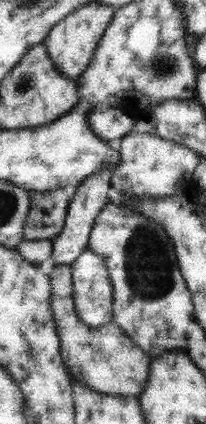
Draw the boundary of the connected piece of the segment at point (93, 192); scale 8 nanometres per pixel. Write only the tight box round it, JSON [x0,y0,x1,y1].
[48,168,114,266]

